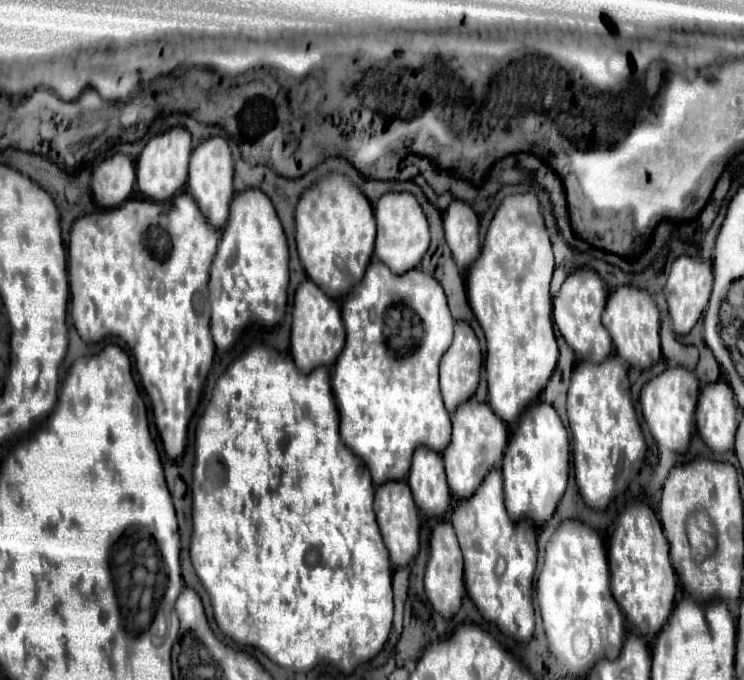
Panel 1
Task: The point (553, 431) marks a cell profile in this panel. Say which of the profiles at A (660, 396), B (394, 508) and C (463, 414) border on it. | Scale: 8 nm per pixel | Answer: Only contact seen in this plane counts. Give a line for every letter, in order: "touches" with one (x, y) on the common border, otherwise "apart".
A: apart
B: apart
C: touches (504, 449)

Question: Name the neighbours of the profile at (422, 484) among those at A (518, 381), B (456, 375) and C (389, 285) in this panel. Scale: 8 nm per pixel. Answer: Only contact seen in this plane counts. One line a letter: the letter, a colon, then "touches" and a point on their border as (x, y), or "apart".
A: apart
B: apart
C: touches (413, 454)

